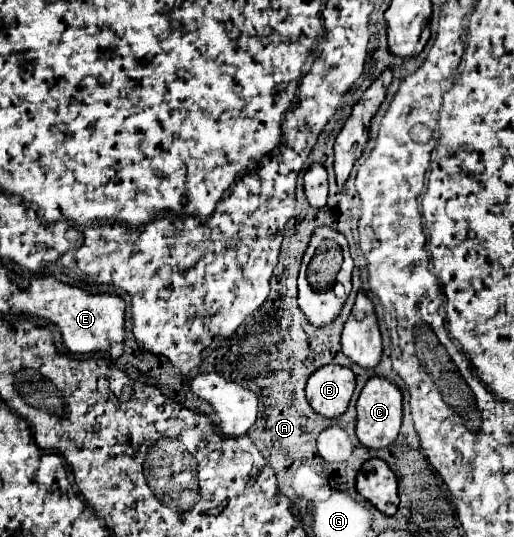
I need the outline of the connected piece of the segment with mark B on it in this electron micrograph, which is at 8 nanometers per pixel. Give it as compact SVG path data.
M326 364L310 376L306 384L306 398L318 414L336 418L346 412L354 384L356 376L350 368L340 364Z

